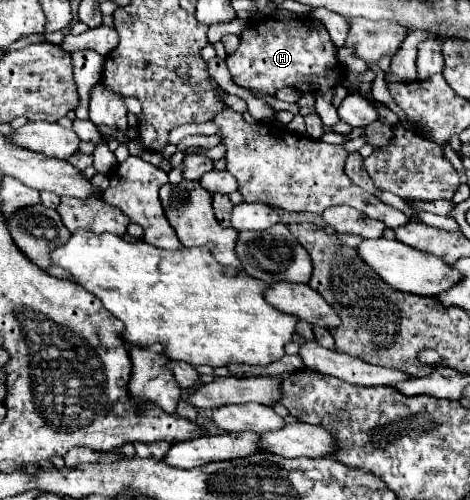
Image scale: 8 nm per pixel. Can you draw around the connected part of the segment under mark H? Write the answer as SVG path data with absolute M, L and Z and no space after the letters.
M274 17L252 21L240 35L240 47L226 59L232 81L252 93L276 95L282 87L294 87L302 93L316 93L322 85L334 87L344 75L326 27L320 21L300 17L290 23Z

